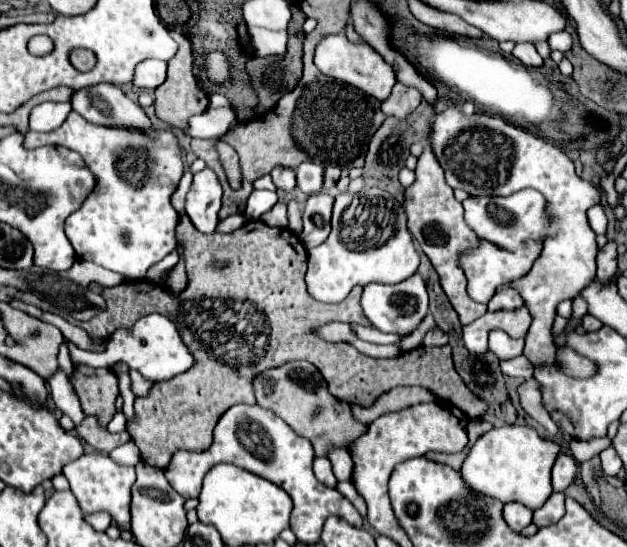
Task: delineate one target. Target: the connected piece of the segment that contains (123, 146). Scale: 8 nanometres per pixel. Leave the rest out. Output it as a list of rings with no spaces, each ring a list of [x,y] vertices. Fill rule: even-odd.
[[[72,111],[64,125],[50,133],[28,131],[24,145],[26,149],[36,149],[42,145],[62,145],[72,151],[78,151],[96,177],[96,189],[88,195],[82,207],[66,219],[66,235],[80,259],[116,271],[126,279],[144,279],[146,271],[176,247],[174,229],[178,223],[178,213],[170,205],[170,195],[178,187],[184,169],[178,139],[170,131],[158,131],[156,137],[146,137],[142,133],[126,129],[112,129],[88,123],[84,117],[78,117],[78,113]]]

